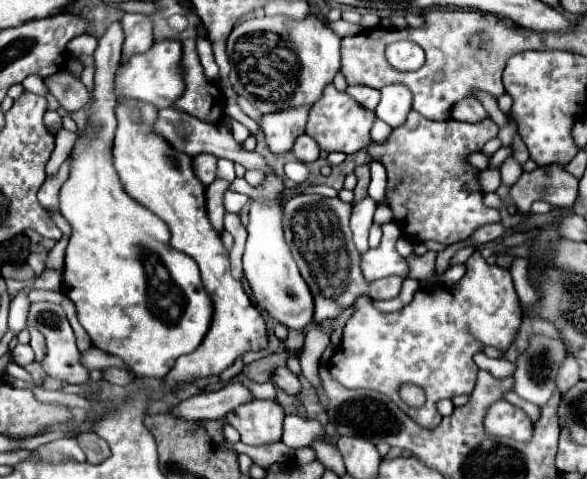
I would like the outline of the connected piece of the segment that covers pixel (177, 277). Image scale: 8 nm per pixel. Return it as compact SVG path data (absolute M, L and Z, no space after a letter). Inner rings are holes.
M113 23L107 33L99 39L95 49L95 89L93 101L87 117L87 127L79 133L75 147L71 151L71 169L69 179L59 191L59 211L71 225L71 239L67 245L67 283L63 267L63 293L75 303L79 323L91 337L91 343L123 359L125 365L131 365L139 379L155 377L163 379L165 373L173 367L175 359L187 353L193 353L207 329L211 327L213 301L203 289L199 269L191 257L183 255L177 249L171 249L169 227L149 209L143 209L133 197L129 197L119 181L119 175L113 167L113 137L117 129L115 119L115 71L121 63L121 45L123 31L121 23Z

